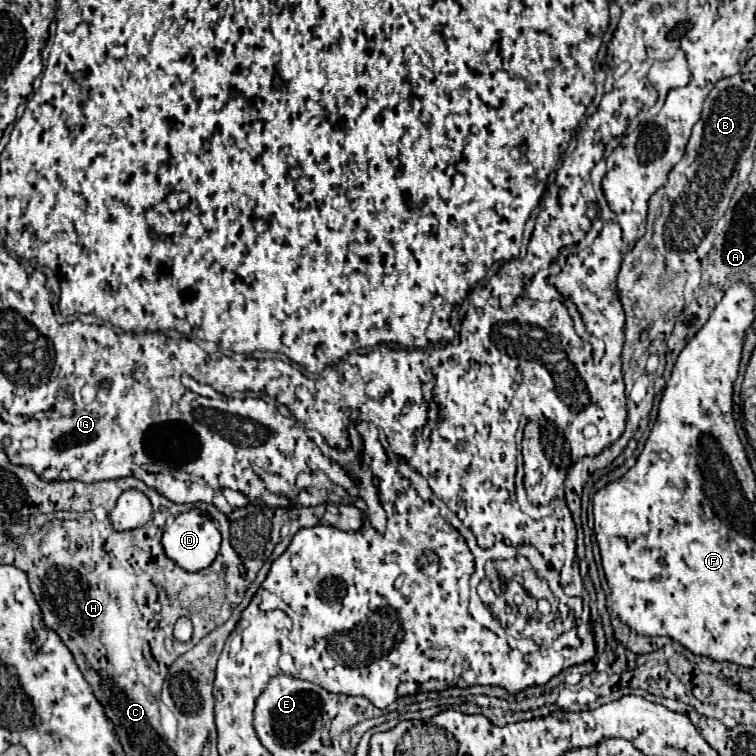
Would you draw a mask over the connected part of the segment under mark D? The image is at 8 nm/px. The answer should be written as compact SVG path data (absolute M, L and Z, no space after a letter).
M191 509L187 513L177 515L173 523L165 527L163 533L163 547L167 557L173 559L185 571L201 571L209 567L219 553L219 545L221 545L221 533L217 525L199 509Z

